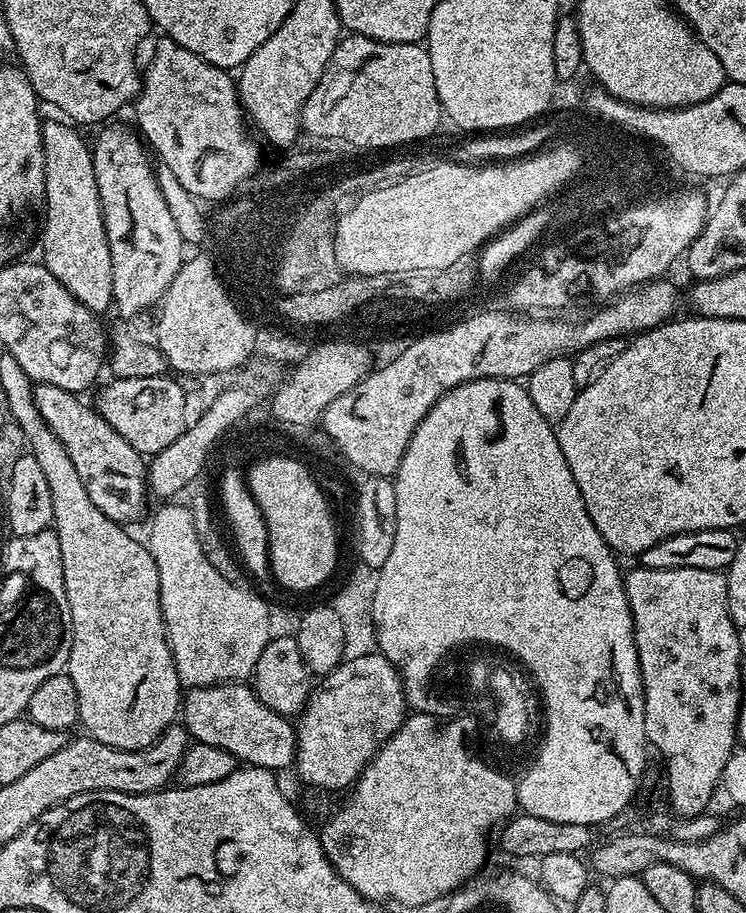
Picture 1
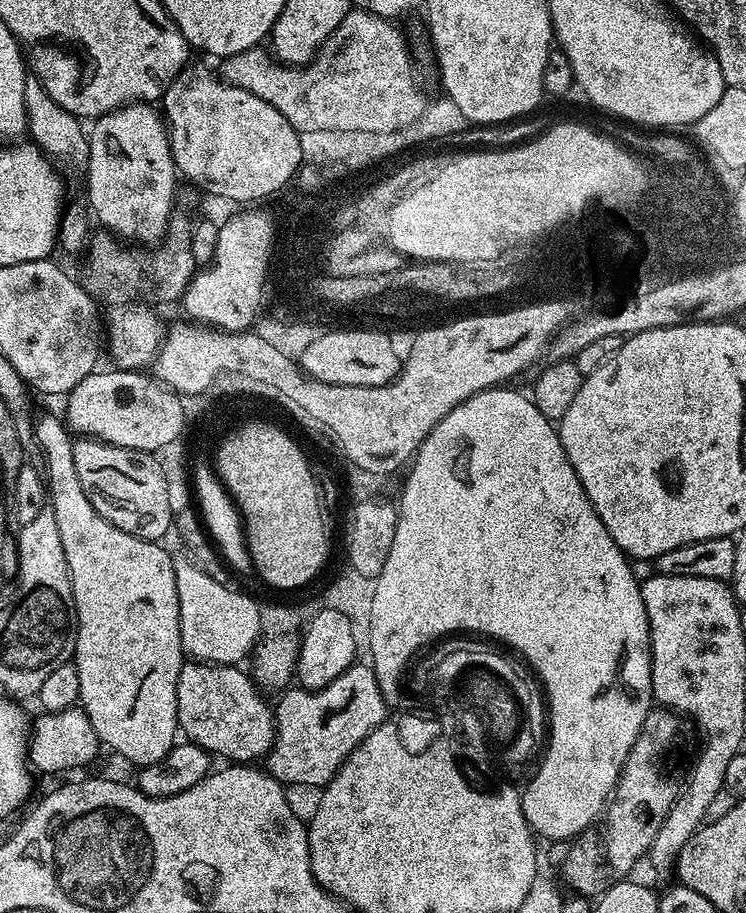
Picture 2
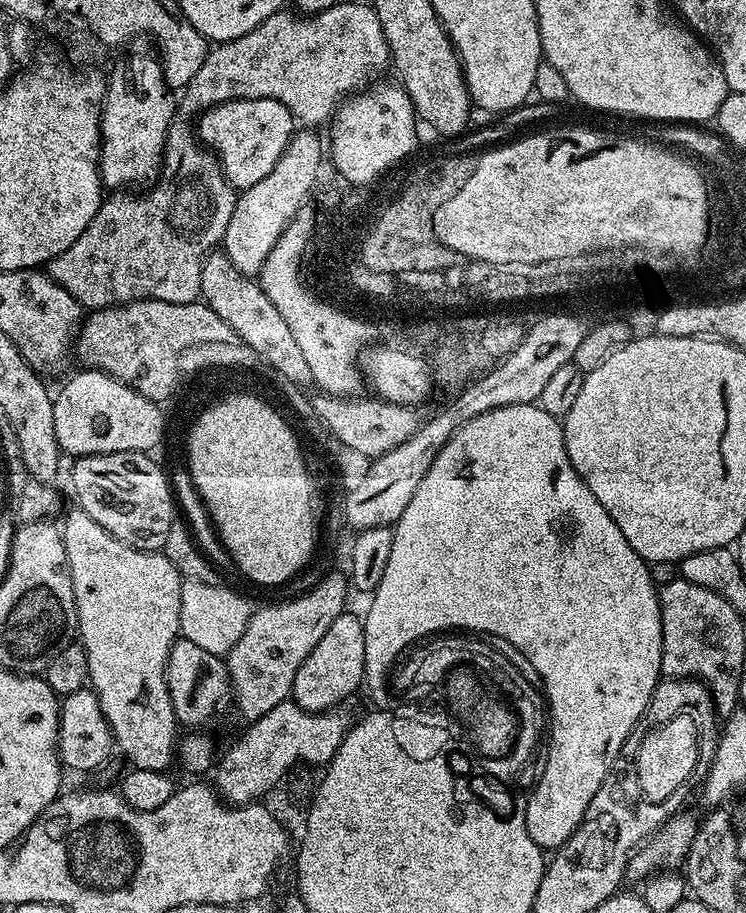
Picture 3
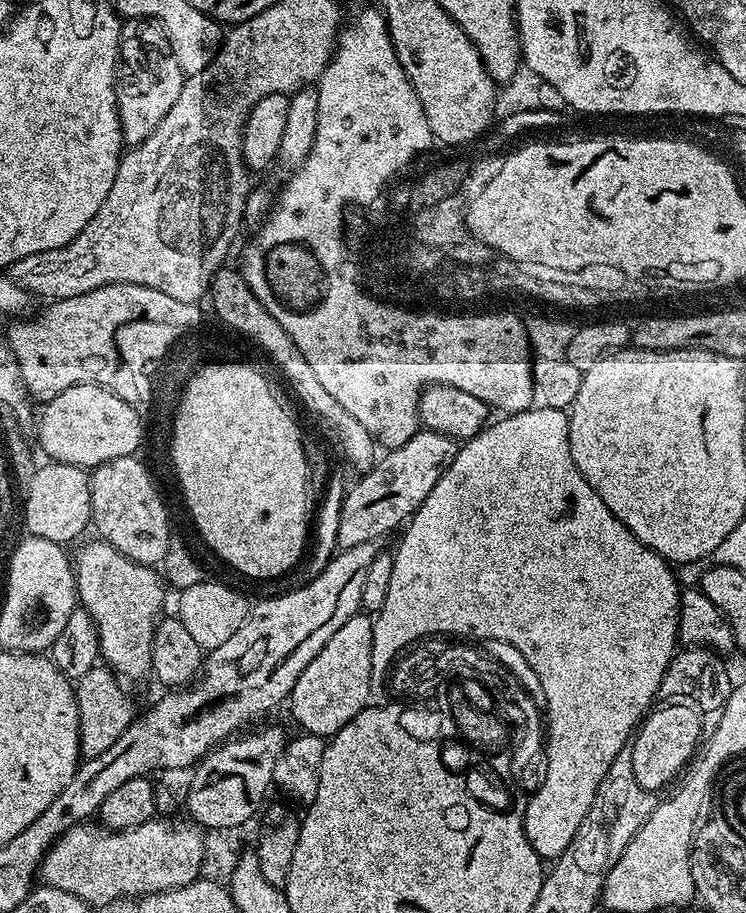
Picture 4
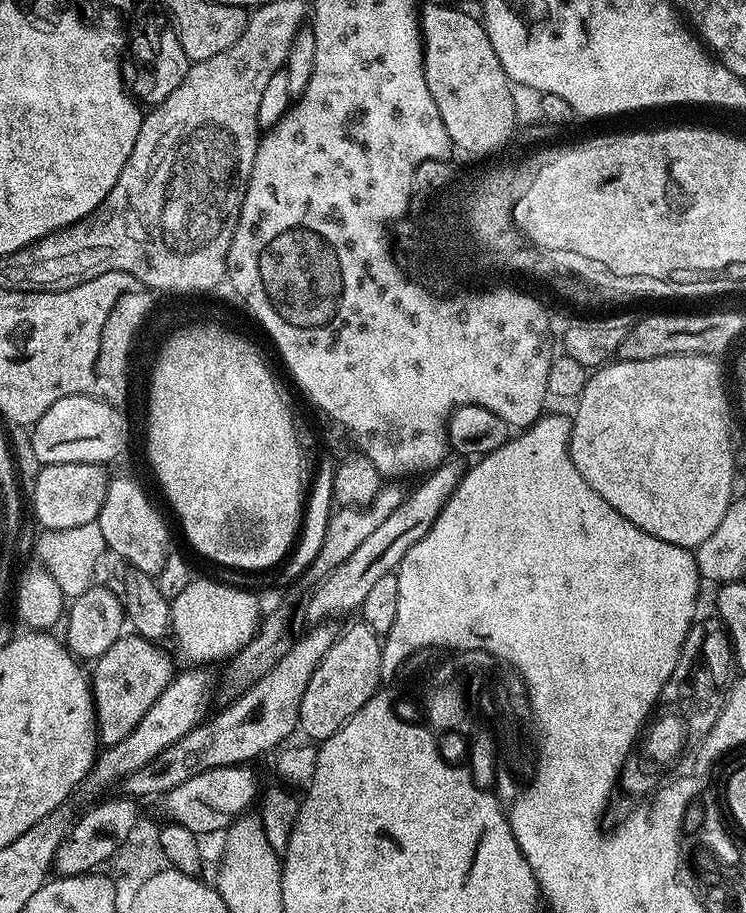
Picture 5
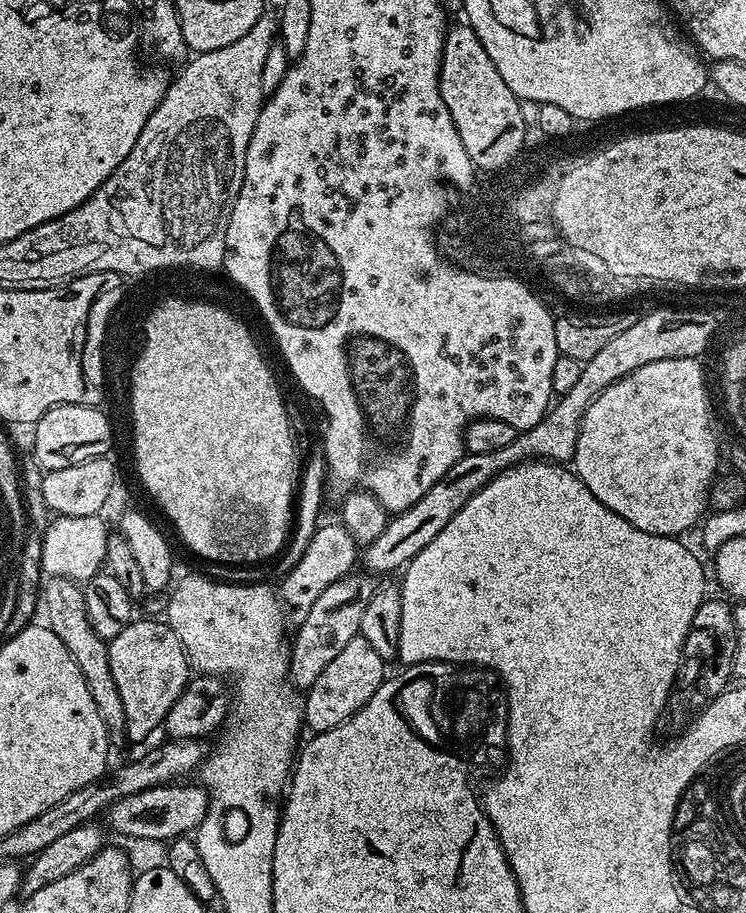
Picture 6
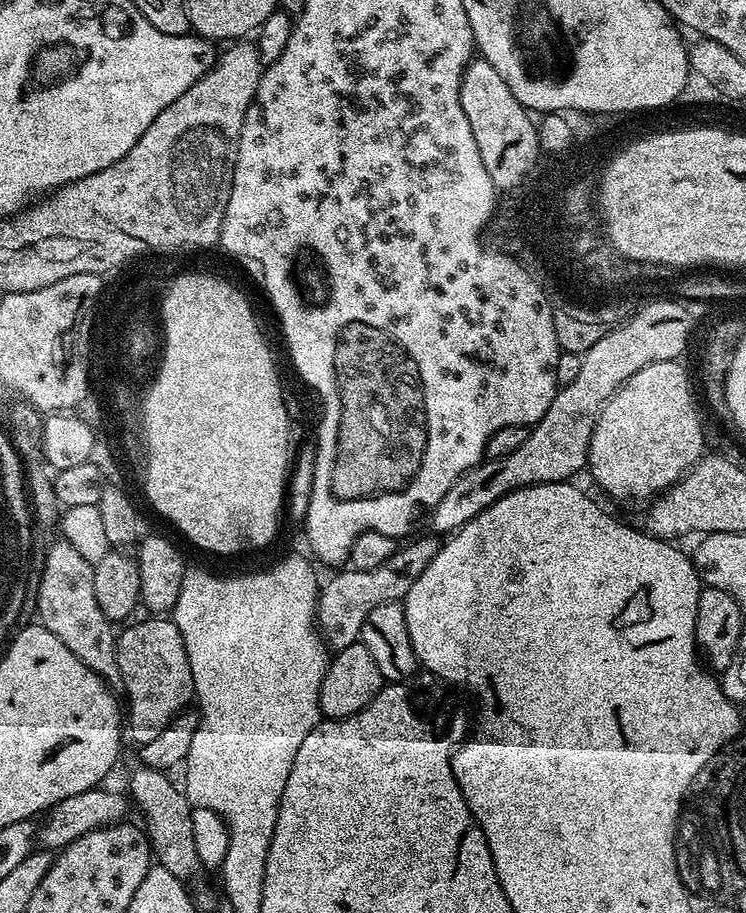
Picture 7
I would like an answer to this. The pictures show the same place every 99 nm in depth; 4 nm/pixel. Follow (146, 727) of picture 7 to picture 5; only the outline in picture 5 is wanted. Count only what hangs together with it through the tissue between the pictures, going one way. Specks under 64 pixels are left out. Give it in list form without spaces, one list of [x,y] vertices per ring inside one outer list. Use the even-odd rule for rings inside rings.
[[[125,634],[91,665],[92,702],[96,706],[96,734],[101,745],[122,742],[146,718],[146,710],[158,702],[162,690],[170,686],[174,675],[172,660],[160,647],[157,641]]]

